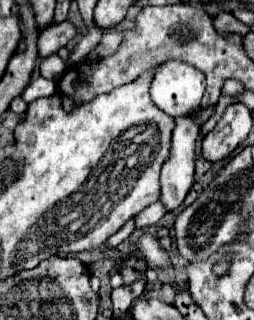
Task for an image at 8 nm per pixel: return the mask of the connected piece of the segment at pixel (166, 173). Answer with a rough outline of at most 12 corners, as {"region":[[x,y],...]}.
{"region":[[178,117],[162,165],[160,201],[174,211],[194,183],[192,117]]}

